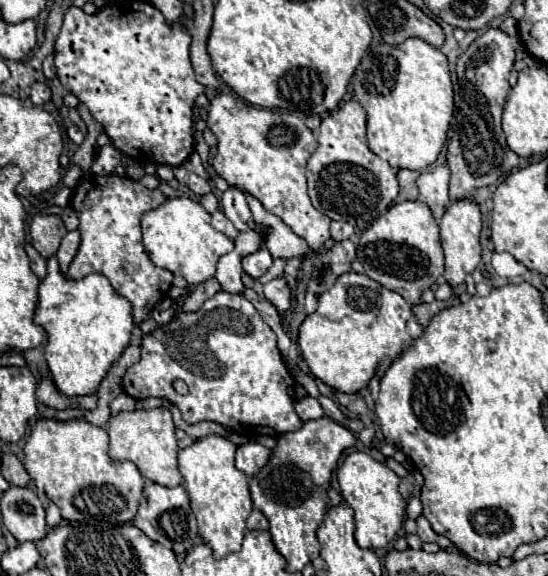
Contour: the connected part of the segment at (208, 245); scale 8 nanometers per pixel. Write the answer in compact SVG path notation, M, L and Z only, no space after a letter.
M190 197L168 199L158 209L144 213L142 245L156 267L168 269L174 275L182 275L190 285L198 285L214 277L218 259L234 249L234 241L212 229L206 209Z

